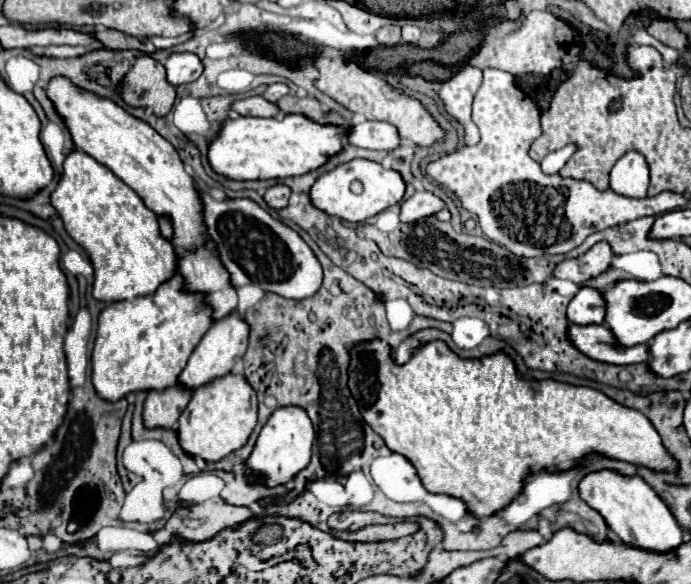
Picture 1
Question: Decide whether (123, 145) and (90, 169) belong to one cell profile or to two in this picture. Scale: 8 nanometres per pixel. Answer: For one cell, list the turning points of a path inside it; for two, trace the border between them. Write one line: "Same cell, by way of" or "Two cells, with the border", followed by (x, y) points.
Two cells, with the border (74, 149), (82, 150), (85, 154), (97, 160), (99, 164), (107, 166), (117, 178), (123, 180), (142, 200)

